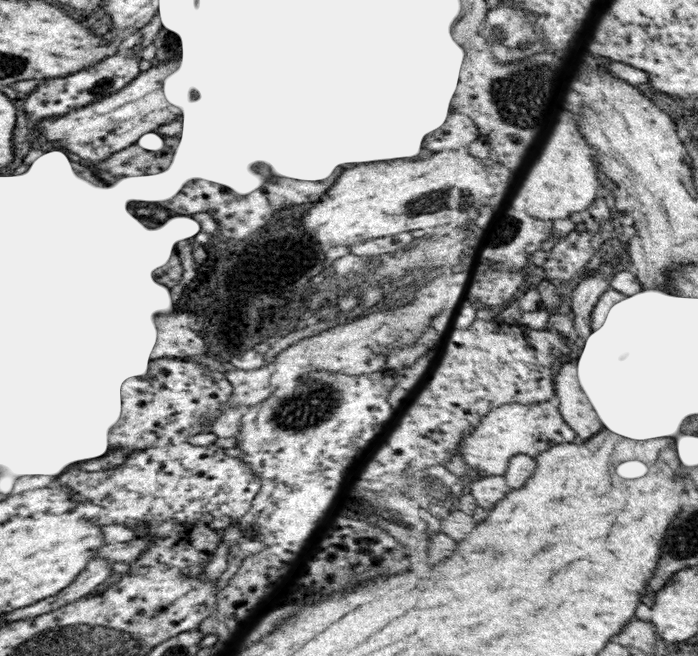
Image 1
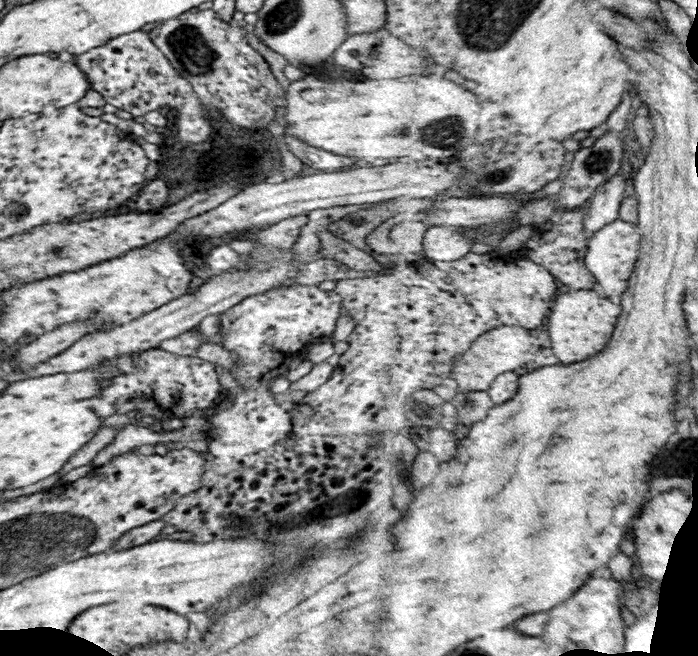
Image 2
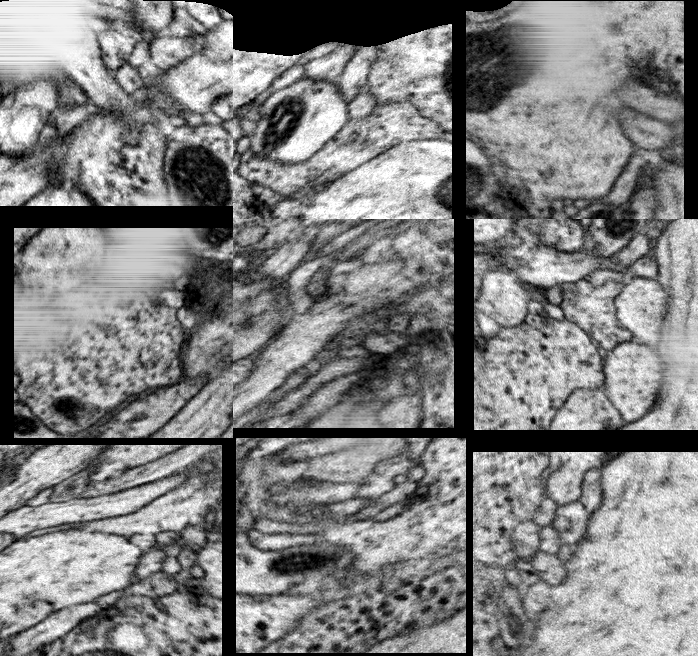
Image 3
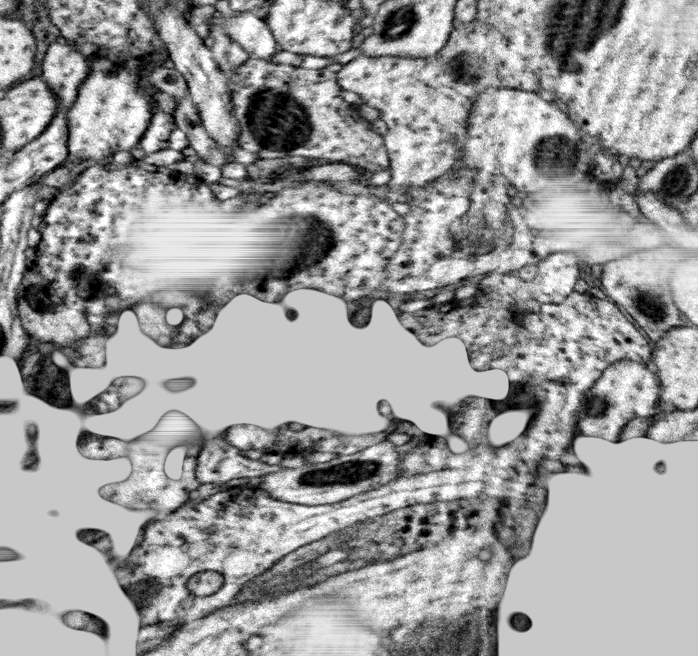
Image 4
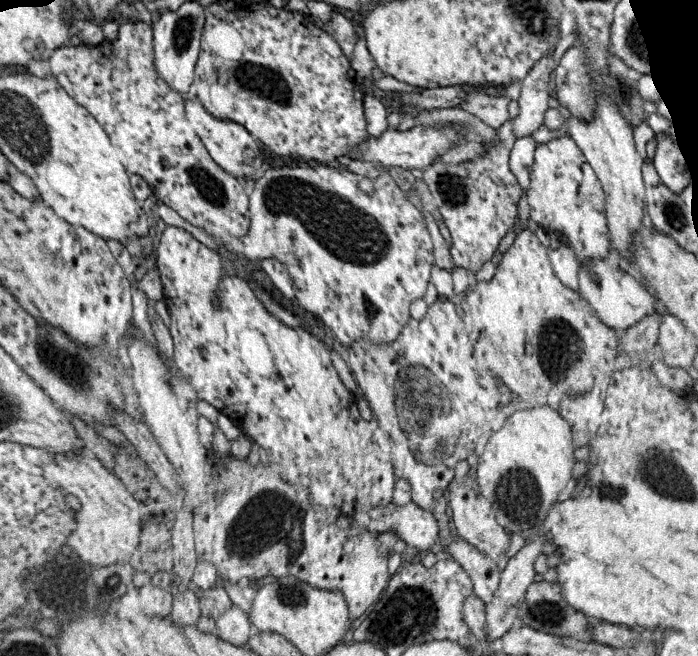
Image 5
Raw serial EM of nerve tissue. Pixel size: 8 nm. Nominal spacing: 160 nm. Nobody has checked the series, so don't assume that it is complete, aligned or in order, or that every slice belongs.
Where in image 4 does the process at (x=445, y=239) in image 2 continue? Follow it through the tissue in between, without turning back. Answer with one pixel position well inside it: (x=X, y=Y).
(x=558, y=276)

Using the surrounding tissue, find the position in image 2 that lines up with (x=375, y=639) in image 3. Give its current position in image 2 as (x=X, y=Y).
(x=296, y=507)

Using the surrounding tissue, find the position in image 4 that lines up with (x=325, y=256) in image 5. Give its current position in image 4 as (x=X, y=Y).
(x=313, y=273)

